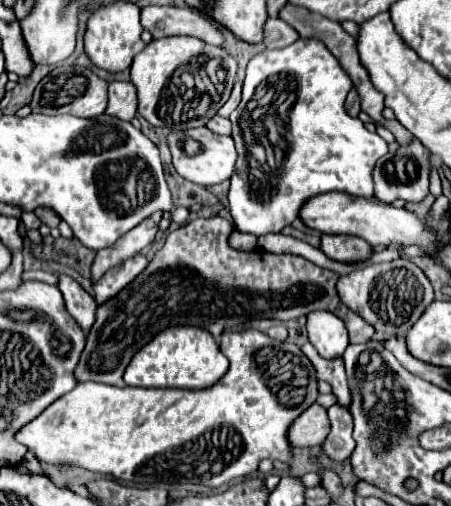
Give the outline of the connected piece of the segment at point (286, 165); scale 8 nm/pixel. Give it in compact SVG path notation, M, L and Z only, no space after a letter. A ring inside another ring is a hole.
M299 38L291 46L263 50L249 60L241 102L229 116L233 122L233 140L239 150L235 178L231 178L229 190L229 210L239 232L249 232L253 236L281 232L297 218L303 202L321 192L339 190L353 196L373 198L373 168L375 162L387 154L387 142L381 136L371 134L361 120L347 114L343 104L351 86L351 78L339 66L337 58L315 38Z

